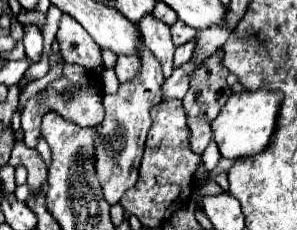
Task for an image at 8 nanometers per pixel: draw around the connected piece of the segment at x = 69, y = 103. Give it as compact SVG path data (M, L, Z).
M58 78L48 84L44 92L38 92L34 98L30 98L24 106L22 112L22 130L24 130L24 144L28 148L34 148L38 138L40 138L40 120L44 112L54 110L60 112L66 120L72 120L78 126L90 126L90 124L100 124L104 120L104 108L102 108L102 90L98 84L92 84L90 90L80 90L68 82L68 78Z

